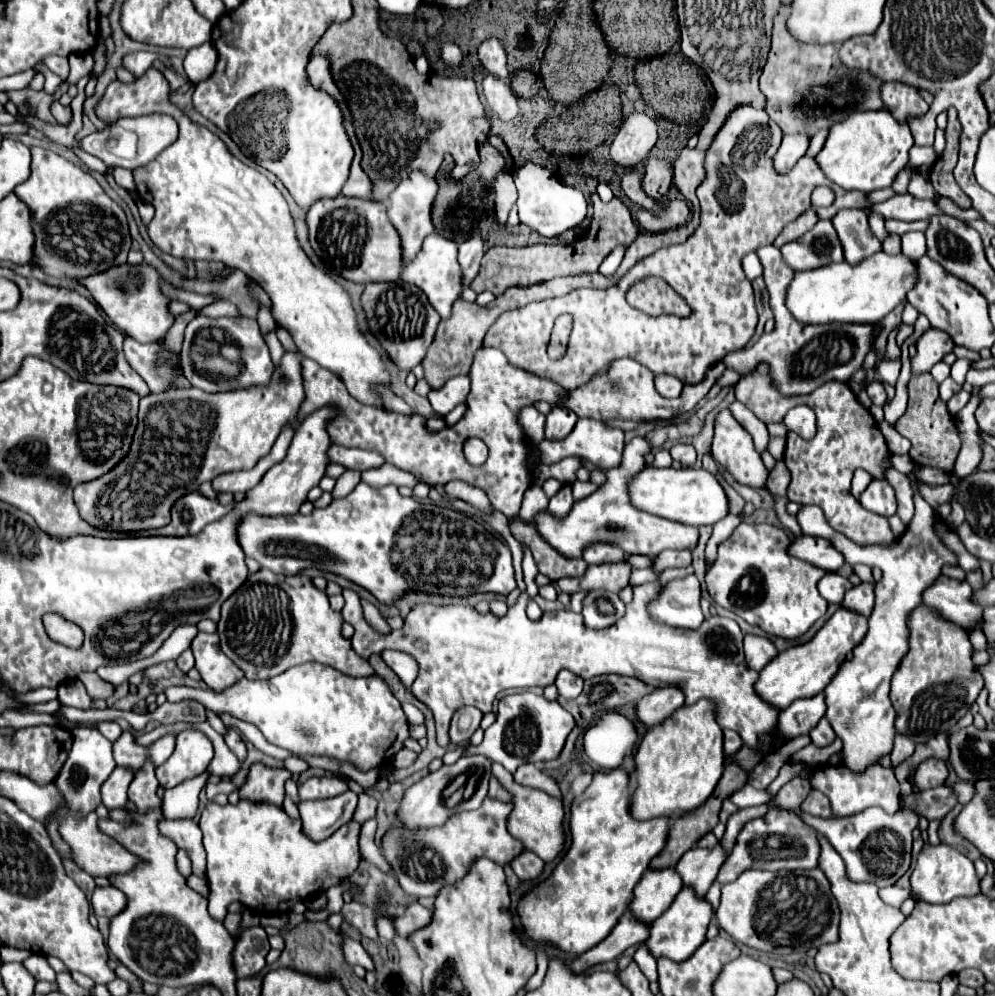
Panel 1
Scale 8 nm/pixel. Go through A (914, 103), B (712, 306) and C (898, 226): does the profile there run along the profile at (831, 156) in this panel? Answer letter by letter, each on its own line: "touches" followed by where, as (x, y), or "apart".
A: touches (893, 115)
B: touches (835, 181)
C: apart

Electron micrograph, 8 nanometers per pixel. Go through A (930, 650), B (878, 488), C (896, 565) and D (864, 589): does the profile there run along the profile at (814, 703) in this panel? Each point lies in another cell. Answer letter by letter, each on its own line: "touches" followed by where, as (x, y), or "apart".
A: apart
B: apart
C: touches (826, 703)
D: apart

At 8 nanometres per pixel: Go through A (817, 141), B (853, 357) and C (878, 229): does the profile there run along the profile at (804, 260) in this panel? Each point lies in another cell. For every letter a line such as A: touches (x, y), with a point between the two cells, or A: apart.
A: apart
B: touches (786, 262)
C: apart

